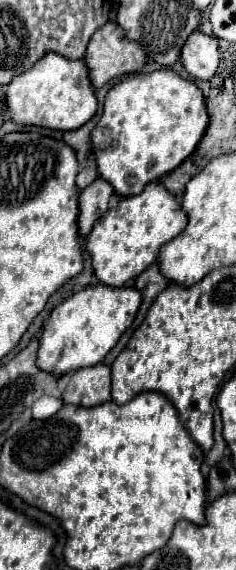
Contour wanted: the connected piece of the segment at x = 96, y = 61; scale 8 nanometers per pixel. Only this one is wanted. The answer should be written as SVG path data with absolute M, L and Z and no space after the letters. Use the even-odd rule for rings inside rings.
M106 23L104 27L100 27L92 39L90 39L90 45L86 49L86 55L84 55L84 61L88 65L88 71L90 71L90 81L96 89L100 89L102 85L106 85L108 81L116 79L116 77L122 77L126 73L138 73L144 69L144 65L148 63L148 57L142 49L140 43L136 41L130 41L124 33L124 29L118 25L118 23Z

